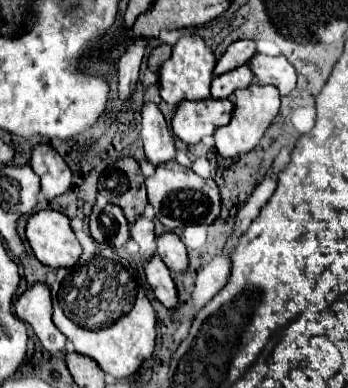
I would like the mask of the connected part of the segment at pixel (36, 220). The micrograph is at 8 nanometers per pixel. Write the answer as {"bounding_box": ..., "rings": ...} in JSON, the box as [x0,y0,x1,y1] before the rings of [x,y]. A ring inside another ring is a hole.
{"bounding_box":[26,210,82,268],"rings":[[[56,210],[32,214],[26,224],[26,238],[34,256],[50,268],[70,268],[82,254],[82,246],[70,228],[70,218]]]}

